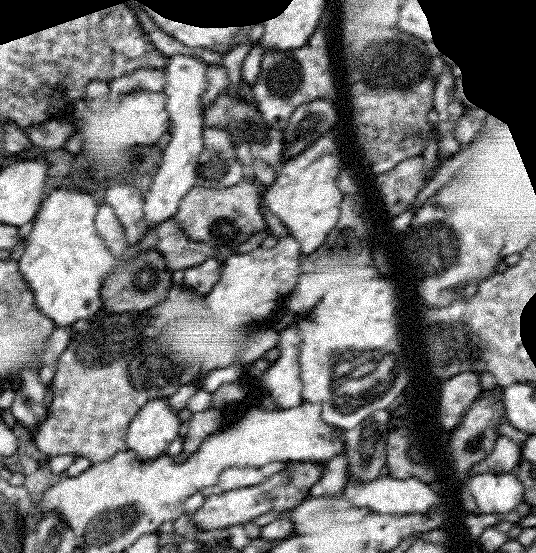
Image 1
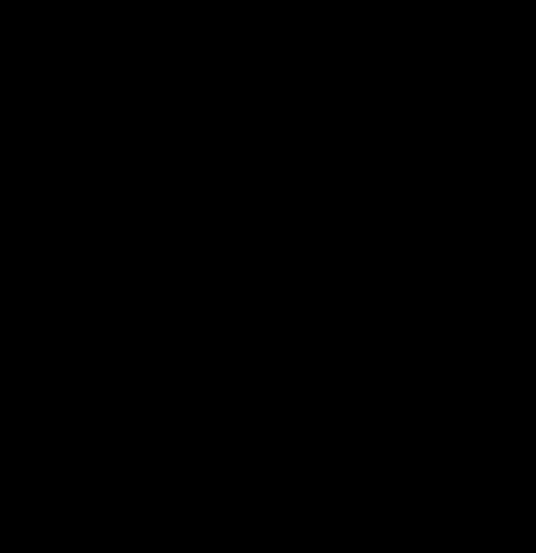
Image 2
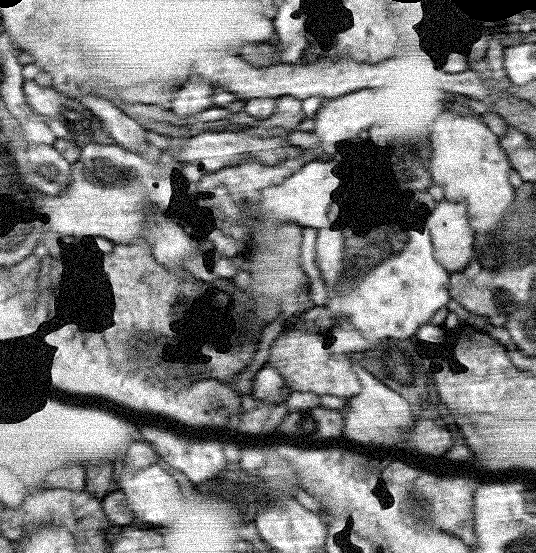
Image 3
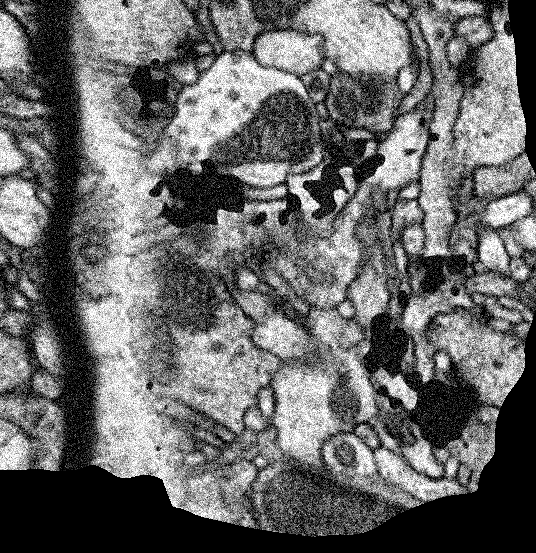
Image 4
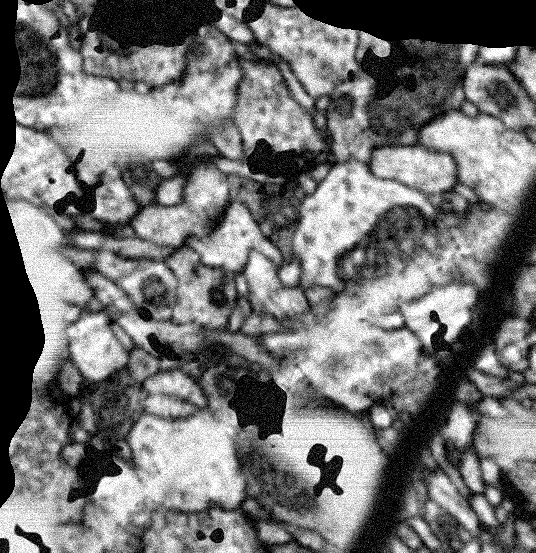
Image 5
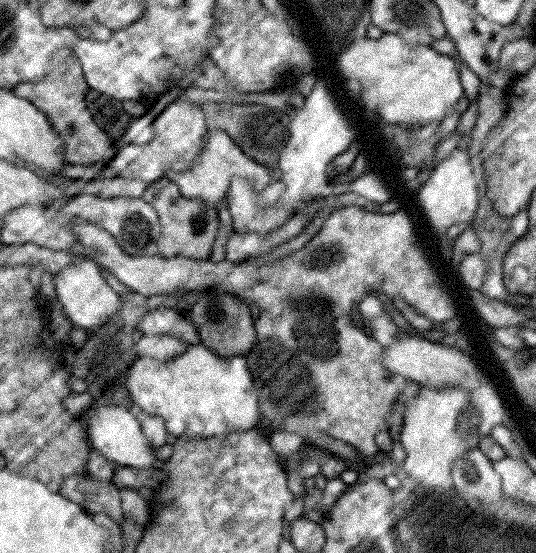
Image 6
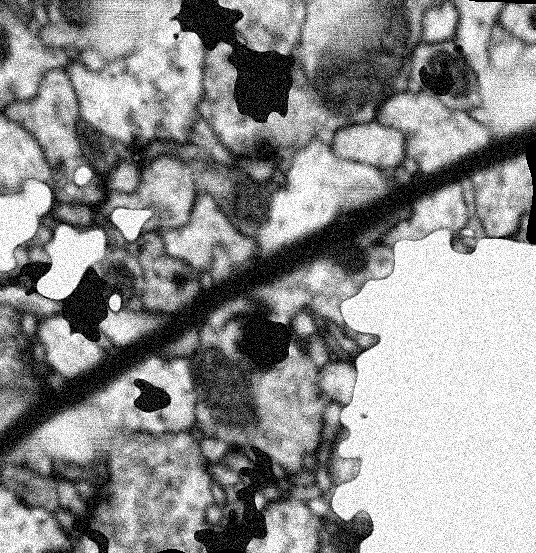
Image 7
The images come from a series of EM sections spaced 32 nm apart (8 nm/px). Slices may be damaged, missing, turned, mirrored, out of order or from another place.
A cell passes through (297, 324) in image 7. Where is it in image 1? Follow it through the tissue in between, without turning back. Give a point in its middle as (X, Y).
(202, 399)

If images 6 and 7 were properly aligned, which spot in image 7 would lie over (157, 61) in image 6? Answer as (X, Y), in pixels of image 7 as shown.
(148, 102)

